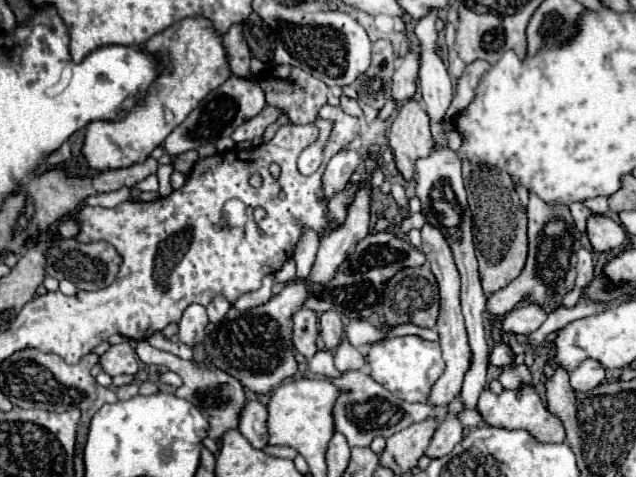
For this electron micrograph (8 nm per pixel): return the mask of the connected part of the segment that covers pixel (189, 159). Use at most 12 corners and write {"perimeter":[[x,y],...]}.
{"perimeter":[[184,151],[174,159],[172,167],[190,173],[198,159],[198,151]]}

